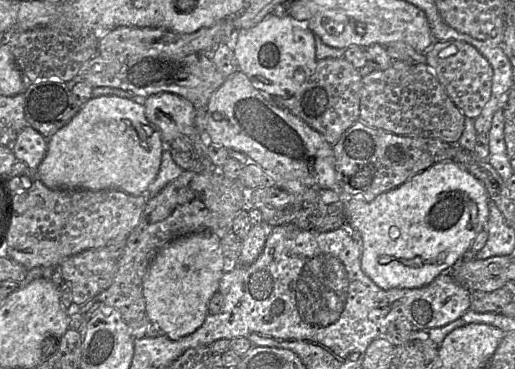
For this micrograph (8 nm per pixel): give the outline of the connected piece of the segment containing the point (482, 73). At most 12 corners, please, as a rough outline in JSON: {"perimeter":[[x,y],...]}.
{"perimeter":[[435,41],[427,65],[465,118],[491,96],[493,69],[474,46]]}

